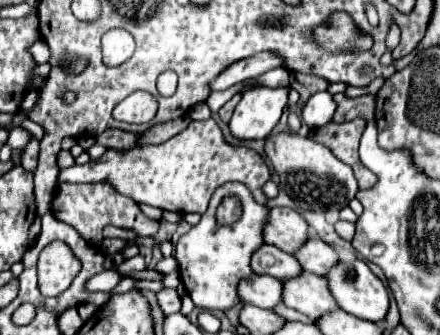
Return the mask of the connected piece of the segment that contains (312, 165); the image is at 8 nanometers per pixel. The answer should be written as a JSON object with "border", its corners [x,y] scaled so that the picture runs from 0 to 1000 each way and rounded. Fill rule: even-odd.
{"border":[[[666,394],[616,400],[602,418],[602,460],[634,525],[639,567],[652,573],[684,627],[775,627],[807,591],[816,567],[802,507],[761,472],[748,442],[720,430],[707,412],[689,412]]]}

